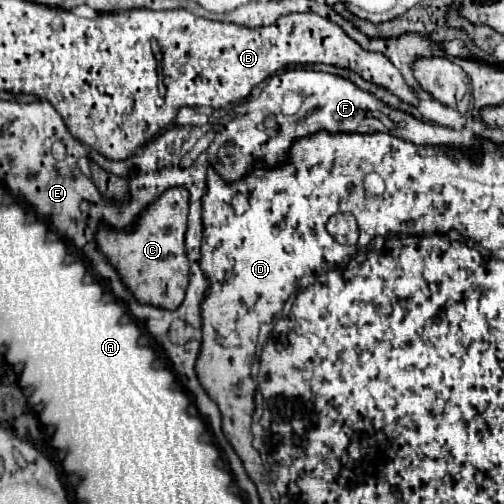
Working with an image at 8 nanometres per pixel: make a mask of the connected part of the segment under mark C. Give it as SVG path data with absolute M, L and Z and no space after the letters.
M182 186L168 188L146 212L142 212L132 232L98 232L98 250L118 268L122 282L142 304L176 310L188 288L188 260L184 254L184 232L190 194Z

